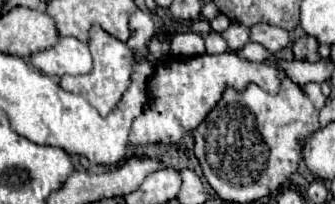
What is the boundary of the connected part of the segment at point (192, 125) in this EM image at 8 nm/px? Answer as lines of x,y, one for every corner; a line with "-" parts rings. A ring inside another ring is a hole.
231,50
215,56
213,54
199,54
189,58
167,56
165,60
157,62
153,76
147,80
149,102
143,114
133,120
133,128
129,136
131,144
135,146
177,144
185,134
193,132
205,120
205,116
221,100
221,94
227,86
233,86
235,90
243,90
247,84
255,82
265,92
275,94
283,76
285,72
281,72
277,66
241,60
-
157,88
159,88
159,98
157,98

